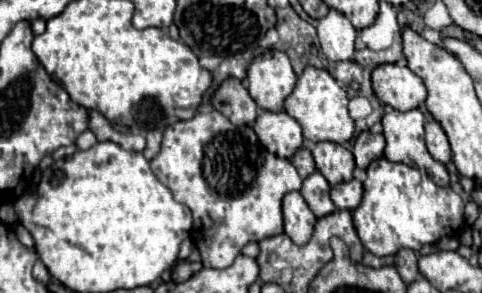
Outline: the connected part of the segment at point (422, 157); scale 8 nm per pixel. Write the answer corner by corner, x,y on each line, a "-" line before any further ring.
391,110
383,116
381,120
383,124
383,136
387,140
385,146
385,158
389,162
401,162
401,164
409,164
413,168
425,170
429,174
429,178
437,184
437,186
449,186
449,174
447,168
443,164
439,164
437,160
431,158
431,154
425,148
425,140
423,140
423,126
425,126
425,116
423,112
417,110
409,110
409,112
399,112
399,110

